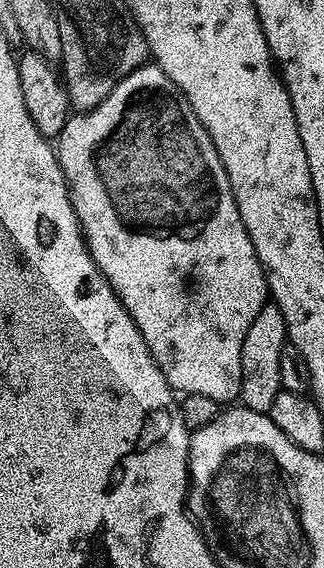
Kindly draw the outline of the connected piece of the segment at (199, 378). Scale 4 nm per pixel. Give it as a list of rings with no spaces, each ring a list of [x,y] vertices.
[[[156,65],[135,69],[130,75],[123,77],[123,81],[119,81],[119,85],[115,85],[115,89],[111,89],[111,93],[107,93],[107,97],[99,105],[95,105],[90,111],[70,114],[67,125],[63,125],[63,133],[55,140],[55,150],[65,174],[65,184],[69,186],[69,200],[81,226],[87,249],[103,277],[107,277],[111,289],[115,289],[115,297],[119,297],[123,309],[131,313],[163,377],[167,377],[174,392],[185,395],[203,393],[203,397],[211,397],[219,405],[232,404],[241,394],[243,337],[247,337],[251,321],[259,317],[259,309],[263,309],[270,298],[269,286],[265,283],[265,270],[255,253],[255,245],[251,245],[251,237],[243,225],[243,217],[239,217],[223,161],[187,97],[175,85],[175,81],[171,81],[171,77],[167,77],[167,73],[163,73],[163,69]]]

